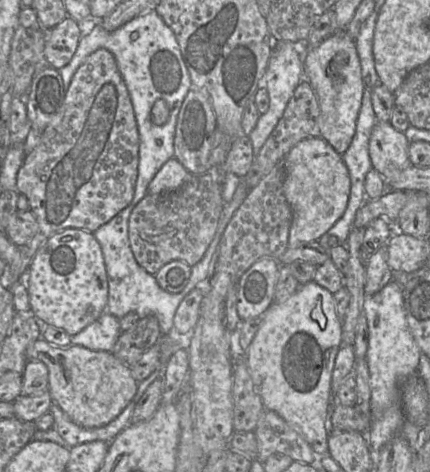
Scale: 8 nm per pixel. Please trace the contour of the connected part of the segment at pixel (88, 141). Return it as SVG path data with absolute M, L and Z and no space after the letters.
M100 48L90 54L74 73L71 83L65 94L64 115L58 124L48 125L42 132L40 143L25 156L24 161L17 174L17 189L24 194L29 201L30 210L38 222L38 231L33 239L20 248L21 255L30 265L38 249L53 235L68 228L83 229L94 233L102 225L109 222L119 212L125 209L132 201L135 194L135 187L138 177L139 162L139 132L137 122L130 99L129 92L124 80L118 70L113 54L107 49Z

